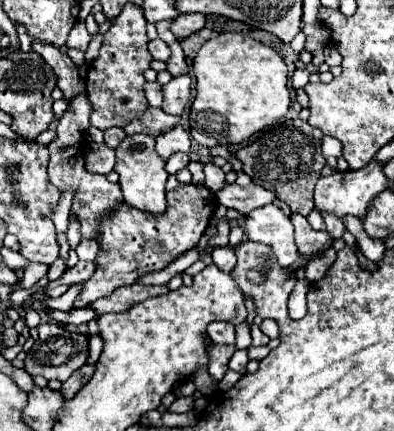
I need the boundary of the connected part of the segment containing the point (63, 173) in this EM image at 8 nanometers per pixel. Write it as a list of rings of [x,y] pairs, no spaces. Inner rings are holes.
[[[85,93],[75,95],[75,99],[71,101],[69,109],[63,113],[63,117],[57,125],[57,137],[47,145],[47,149],[49,149],[49,179],[61,193],[65,193],[69,189],[75,191],[71,213],[77,217],[77,221],[81,225],[81,235],[85,239],[95,239],[99,235],[103,215],[109,215],[111,211],[115,211],[123,203],[123,195],[121,195],[121,189],[117,183],[111,183],[111,181],[107,181],[105,175],[91,173],[85,167],[85,155],[83,155],[83,153],[87,153],[85,133],[91,127],[91,123],[89,123],[91,111],[93,111],[93,105],[89,103],[87,95]]]

